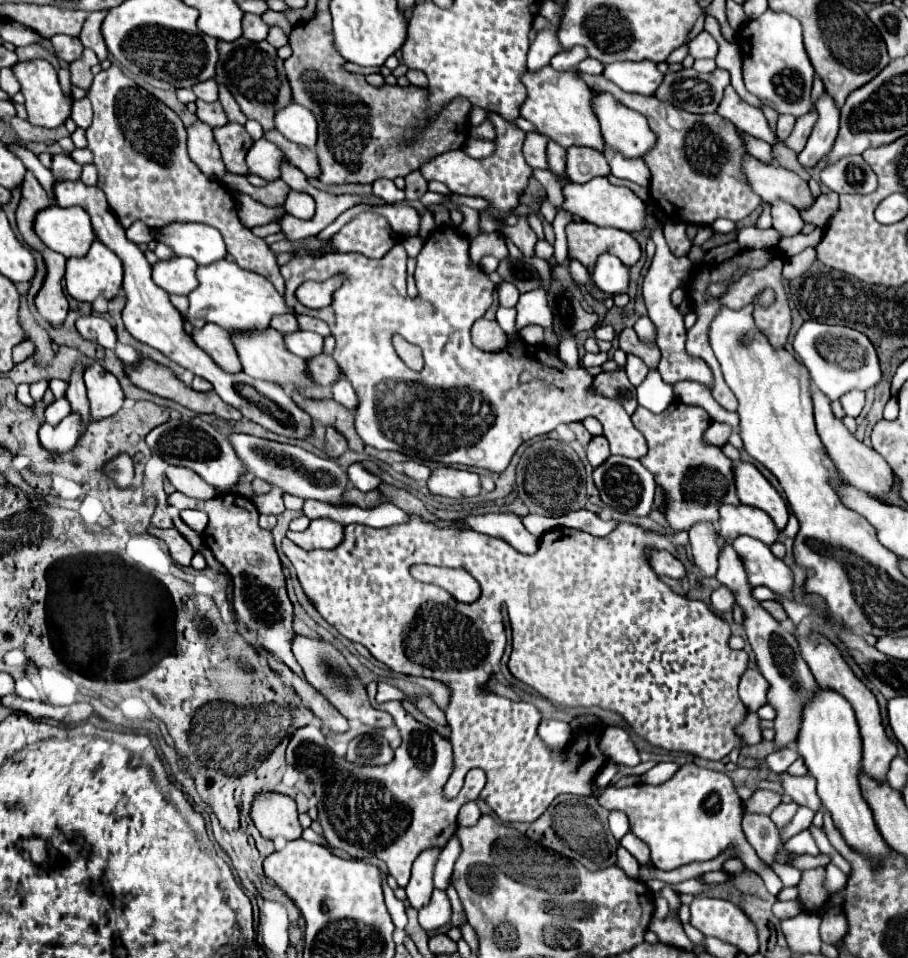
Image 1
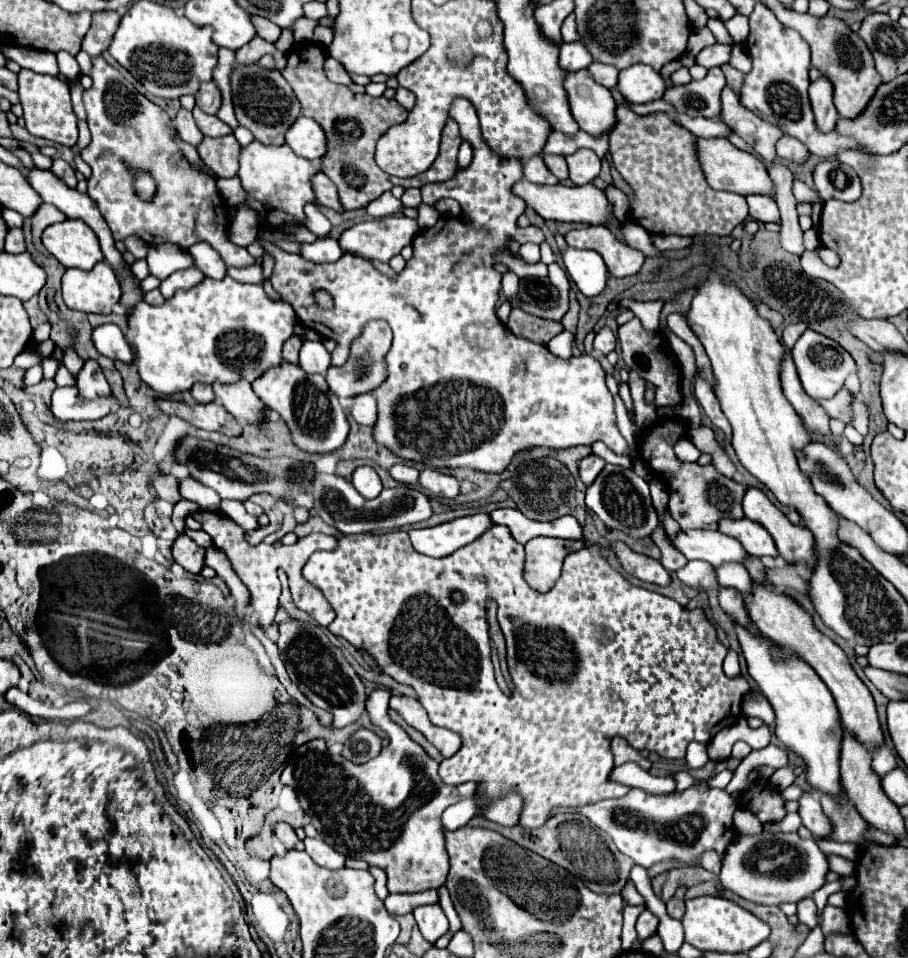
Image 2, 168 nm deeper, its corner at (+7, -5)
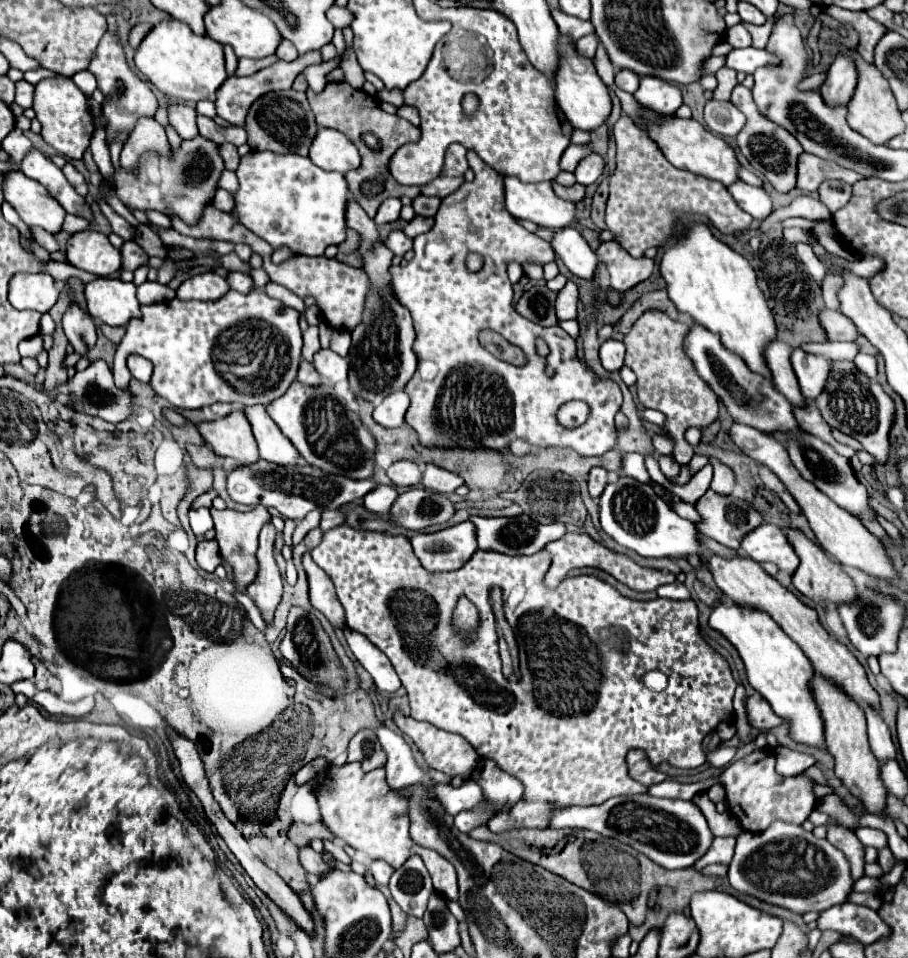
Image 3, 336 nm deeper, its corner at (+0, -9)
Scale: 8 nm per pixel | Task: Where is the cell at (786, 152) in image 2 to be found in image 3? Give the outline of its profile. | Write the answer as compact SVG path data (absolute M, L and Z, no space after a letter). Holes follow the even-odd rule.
M802 153L798 157L796 187L800 187L806 193L812 193L826 179L844 179L846 183L854 185L862 177L858 173L854 173L854 171L848 171L848 169L842 169L840 165L834 165L834 161L830 163L826 159L814 157L810 153Z

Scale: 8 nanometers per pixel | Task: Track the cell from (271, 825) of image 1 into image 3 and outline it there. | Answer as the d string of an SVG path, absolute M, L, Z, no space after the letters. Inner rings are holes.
M310 845L298 847L298 855L300 855L300 863L302 863L302 867L304 867L310 875L322 875L322 873L330 871L330 867L322 861L320 853L316 853Z

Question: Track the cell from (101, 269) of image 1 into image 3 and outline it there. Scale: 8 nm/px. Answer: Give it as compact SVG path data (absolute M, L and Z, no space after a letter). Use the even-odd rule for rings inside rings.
M98 277L84 287L86 307L94 319L108 325L126 325L130 317L140 317L136 285L122 279Z

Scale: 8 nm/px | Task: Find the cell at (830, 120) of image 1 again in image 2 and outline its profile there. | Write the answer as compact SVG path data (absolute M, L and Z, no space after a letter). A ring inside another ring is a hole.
M821 75L817 81L811 83L809 99L811 99L815 121L817 121L819 129L823 129L823 131L835 129L839 115L833 105L833 85L825 75Z

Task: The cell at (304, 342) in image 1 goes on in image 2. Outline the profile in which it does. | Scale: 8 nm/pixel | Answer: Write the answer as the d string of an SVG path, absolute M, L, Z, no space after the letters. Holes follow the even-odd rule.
M305 341L299 353L299 365L307 373L325 375L331 367L331 353L323 347L321 341Z

